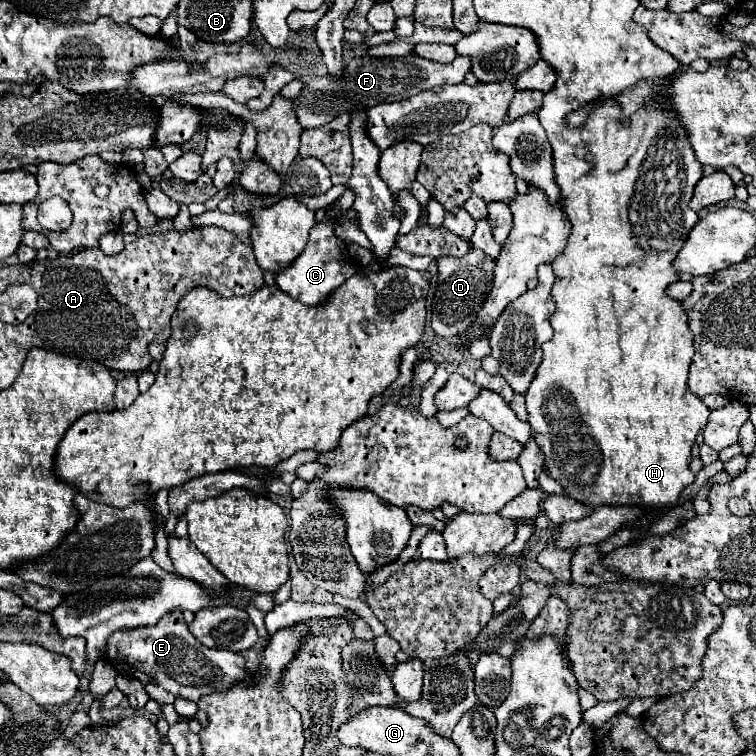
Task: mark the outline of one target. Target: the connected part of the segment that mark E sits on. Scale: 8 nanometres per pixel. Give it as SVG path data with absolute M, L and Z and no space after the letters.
M172 610L160 618L156 626L142 626L132 630L118 630L106 642L106 658L118 674L130 676L138 682L156 684L176 698L198 702L202 696L228 690L236 682L254 684L254 676L246 670L246 658L238 652L202 646L188 630L180 610Z

